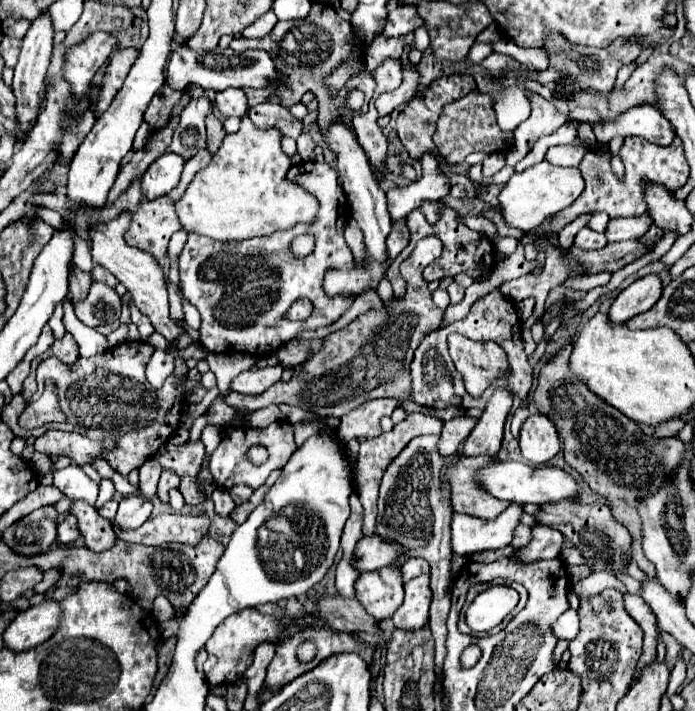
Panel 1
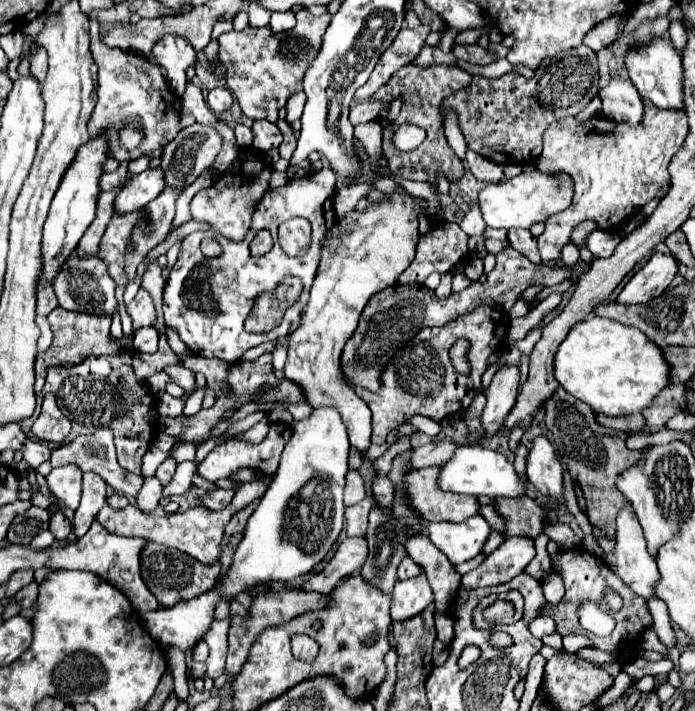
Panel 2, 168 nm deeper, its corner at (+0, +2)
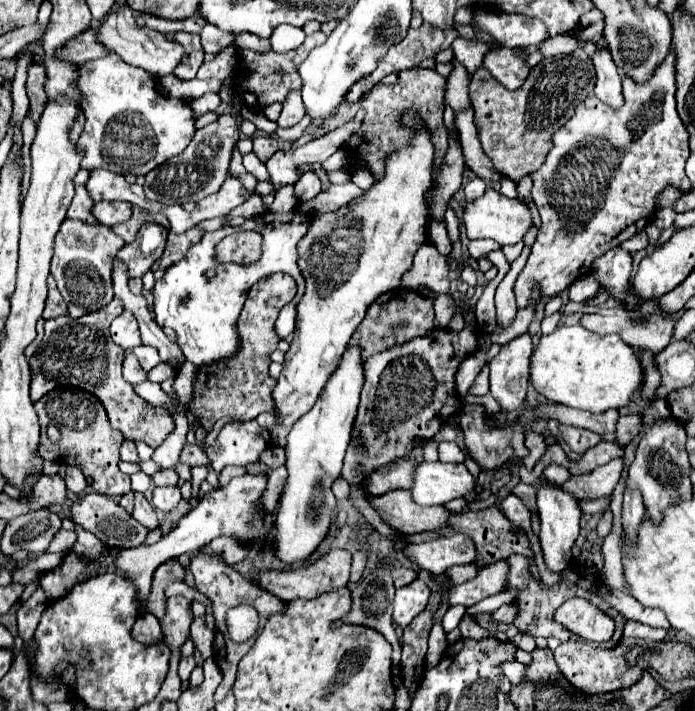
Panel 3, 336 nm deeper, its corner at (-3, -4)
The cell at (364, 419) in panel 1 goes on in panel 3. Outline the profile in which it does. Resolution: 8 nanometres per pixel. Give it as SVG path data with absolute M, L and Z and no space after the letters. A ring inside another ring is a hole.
M464 312L464 318L466 326L462 332L452 332L448 328L434 330L422 338L388 348L388 352L370 356L364 362L366 382L358 416L354 420L350 448L340 472L340 478L350 486L360 484L364 476L372 474L380 466L408 456L418 446L416 440L430 440L450 416L460 414L462 402L454 388L454 376L460 362L478 350L474 314ZM356 436L364 440L364 454L356 454Z

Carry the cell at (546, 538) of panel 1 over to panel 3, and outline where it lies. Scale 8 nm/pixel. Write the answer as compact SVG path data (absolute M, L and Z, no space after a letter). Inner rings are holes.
M504 560L488 566L488 568L482 568L474 578L470 578L468 582L464 584L458 584L450 590L448 594L448 600L446 604L448 606L456 606L456 604L462 604L466 608L474 606L476 602L492 596L492 594L498 594L498 592L504 592L506 590L506 578L508 578L508 566Z

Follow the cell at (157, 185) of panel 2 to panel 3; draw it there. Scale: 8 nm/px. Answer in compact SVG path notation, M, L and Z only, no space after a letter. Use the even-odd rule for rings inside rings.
M112 202L112 204L94 204L92 206L92 216L104 224L104 226L114 226L132 214L132 204L128 202Z

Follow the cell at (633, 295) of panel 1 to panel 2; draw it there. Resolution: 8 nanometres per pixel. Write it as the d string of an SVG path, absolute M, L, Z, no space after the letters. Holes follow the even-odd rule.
M653 254L649 262L633 274L633 278L625 284L617 302L629 304L645 304L657 298L675 278L677 274L677 260L665 254Z

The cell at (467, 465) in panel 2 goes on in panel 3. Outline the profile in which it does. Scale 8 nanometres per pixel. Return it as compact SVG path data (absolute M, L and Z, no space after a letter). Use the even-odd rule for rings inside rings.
M422 462L414 470L412 500L420 506L442 506L474 490L474 478L464 464Z

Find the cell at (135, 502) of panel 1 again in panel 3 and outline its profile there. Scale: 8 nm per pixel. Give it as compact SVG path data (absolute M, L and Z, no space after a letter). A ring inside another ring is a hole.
M166 486L166 488L154 488L152 506L160 512L170 512L180 502L180 488L178 486Z

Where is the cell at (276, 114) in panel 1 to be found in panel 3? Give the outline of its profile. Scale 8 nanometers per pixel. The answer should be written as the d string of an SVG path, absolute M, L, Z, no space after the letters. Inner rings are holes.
M258 136L254 138L254 154L260 158L260 162L268 162L268 158L278 150L278 142L270 136Z

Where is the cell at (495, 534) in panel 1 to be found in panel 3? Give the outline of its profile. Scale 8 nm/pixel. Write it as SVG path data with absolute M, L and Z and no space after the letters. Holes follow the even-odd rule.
M454 534L422 544L410 544L404 550L404 556L412 562L414 568L422 568L432 574L444 574L444 570L450 566L470 564L476 556L476 550L468 536Z

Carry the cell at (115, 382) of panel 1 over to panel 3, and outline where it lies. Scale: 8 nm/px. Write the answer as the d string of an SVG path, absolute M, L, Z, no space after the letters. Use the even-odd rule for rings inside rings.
M56 388L48 394L44 394L36 404L36 414L42 428L42 440L40 440L40 454L46 458L52 456L54 462L62 462L68 466L76 466L84 470L88 488L106 494L106 496L122 496L130 492L130 476L122 474L118 470L120 462L120 446L122 446L122 434L114 430L108 422L108 416L104 412L104 406L100 400L84 390L78 388ZM48 426L58 426L60 440L50 442L46 436Z

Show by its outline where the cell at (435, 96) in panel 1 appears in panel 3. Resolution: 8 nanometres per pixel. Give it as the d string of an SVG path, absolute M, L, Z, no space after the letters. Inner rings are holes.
M410 68L410 70L388 74L384 80L380 80L380 84L376 84L372 90L368 90L366 96L360 102L344 102L340 108L336 108L336 116L324 120L316 128L314 138L320 138L320 136L340 128L342 124L350 122L354 118L356 110L364 108L366 118L362 122L362 128L356 130L356 136L360 136L366 144L370 144L370 150L362 152L362 154L352 154L350 166L368 166L374 180L380 180L382 174L384 174L384 156L386 156L386 152L406 146L412 137L412 130L399 124L402 112L408 110L408 108L416 108L420 112L420 116L426 120L426 124L430 128L430 134L432 134L432 142L434 142L434 148L436 148L436 160L434 160L434 178L436 178L436 174L440 170L440 164L442 164L442 158L444 158L444 150L448 148L448 132L442 124L444 92L446 92L446 78L442 78L436 70Z

